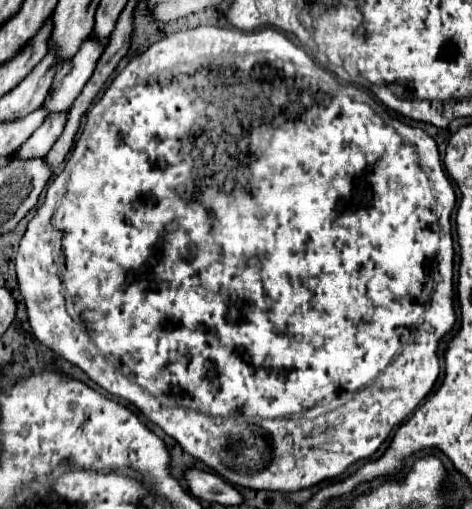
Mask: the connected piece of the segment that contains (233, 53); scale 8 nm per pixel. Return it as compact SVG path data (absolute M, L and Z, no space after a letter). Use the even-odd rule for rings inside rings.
M185 17L170 23L160 22L162 25L165 24L164 30L168 30L168 25L174 25L174 35L170 34L170 37L154 43L142 55L134 57L126 65L126 69L118 77L114 77L114 81L108 85L108 89L105 89L100 101L94 107L91 107L86 114L86 123L81 135L75 142L72 157L66 161L62 173L57 175L57 178L48 185L46 201L36 209L36 215L28 223L28 231L24 233L24 237L20 241L18 255L16 255L16 275L18 275L18 283L20 283L20 293L26 301L26 311L28 311L32 331L38 337L40 343L50 347L54 353L58 353L66 361L78 365L94 383L98 383L110 395L116 395L116 397L130 401L152 423L156 423L166 435L174 437L182 445L184 451L188 451L196 459L204 461L222 479L236 483L236 485L242 485L242 487L248 487L248 489L298 491L298 489L312 487L312 485L316 485L324 479L330 479L330 477L344 473L346 467L350 467L352 463L356 463L360 459L368 459L372 453L378 451L378 447L384 443L384 439L390 435L390 431L400 421L404 421L420 405L420 401L432 391L432 387L438 379L438 373L440 373L440 363L438 363L438 355L436 355L440 339L452 329L452 325L456 321L454 303L452 303L452 259L454 259L454 251L452 251L452 233L450 233L450 215L452 215L452 207L454 207L452 197L456 197L456 195L454 195L454 189L452 189L448 177L442 171L436 141L426 131L410 127L410 125L398 121L396 117L388 115L388 111L382 107L382 103L372 99L364 89L358 89L358 87L352 87L352 85L350 87L340 85L336 81L334 73L321 66L306 51L304 41L303 46L294 45L290 34L280 33L276 29L260 29L260 31L252 31L252 33L246 33L246 31L226 33L226 31L238 31L238 29L220 29L220 27L200 25L200 27L182 31L185 30ZM66 305L72 307L76 317L72 317L68 313Z

